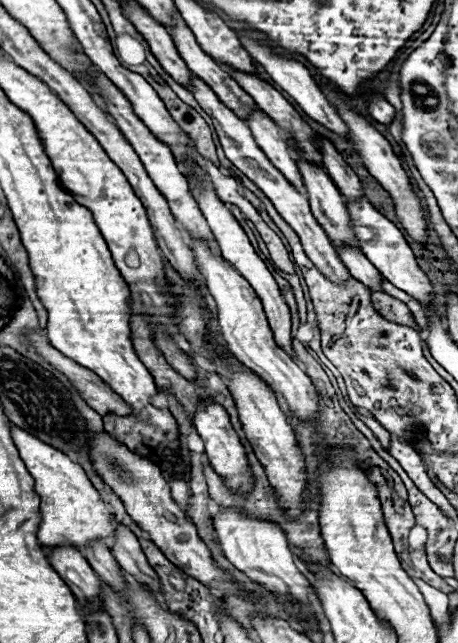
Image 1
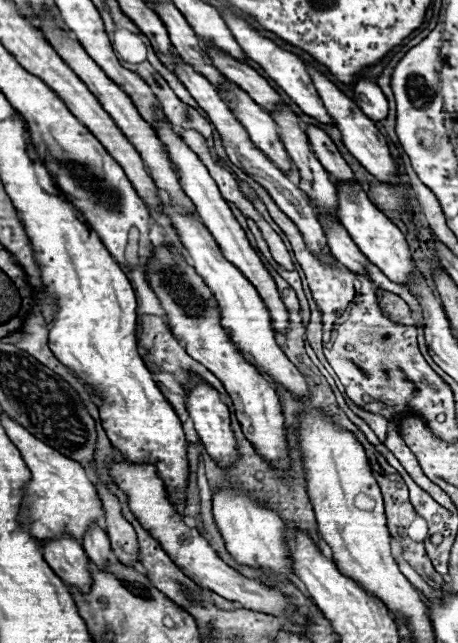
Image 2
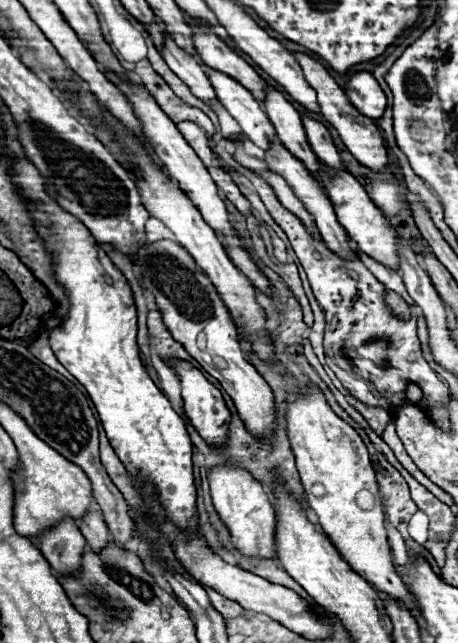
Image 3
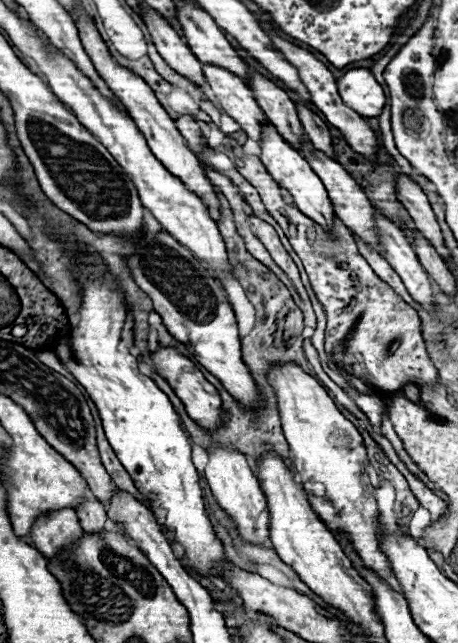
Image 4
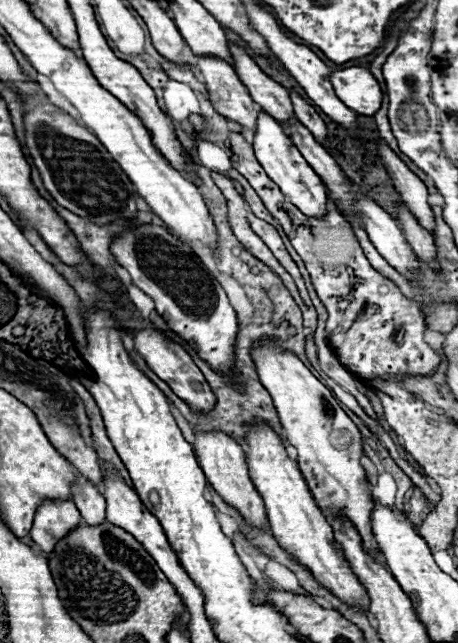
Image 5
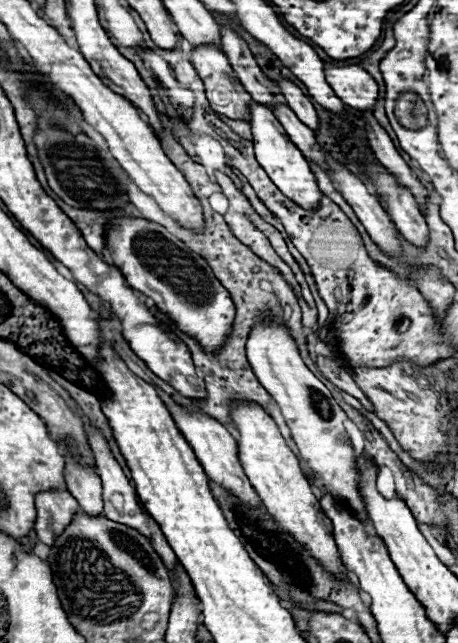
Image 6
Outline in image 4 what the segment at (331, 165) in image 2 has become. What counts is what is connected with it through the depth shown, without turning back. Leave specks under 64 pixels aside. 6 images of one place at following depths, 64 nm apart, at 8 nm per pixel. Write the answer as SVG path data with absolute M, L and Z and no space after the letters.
M296 104L296 110L298 110L298 118L302 122L302 128L304 132L310 136L312 144L316 148L322 148L322 152L326 152L326 156L332 156L332 144L330 144L330 130L326 126L326 122L314 114L308 106L304 104Z

